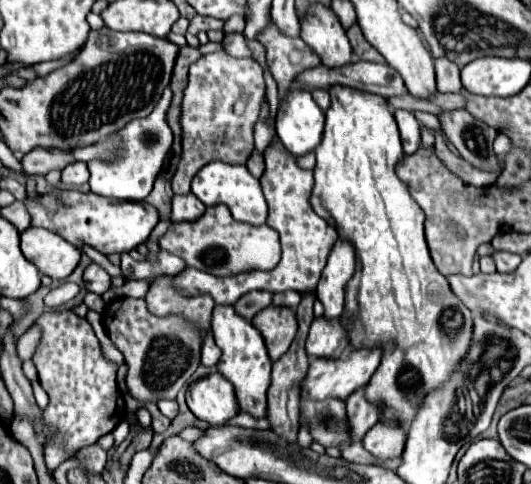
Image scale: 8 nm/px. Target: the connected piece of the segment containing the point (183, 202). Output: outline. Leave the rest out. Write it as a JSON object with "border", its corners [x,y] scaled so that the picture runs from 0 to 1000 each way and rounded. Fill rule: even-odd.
{"border":[[[363,397],[326,405],[326,446],[322,446],[326,459],[371,455],[382,438],[386,438],[386,421]]]}

